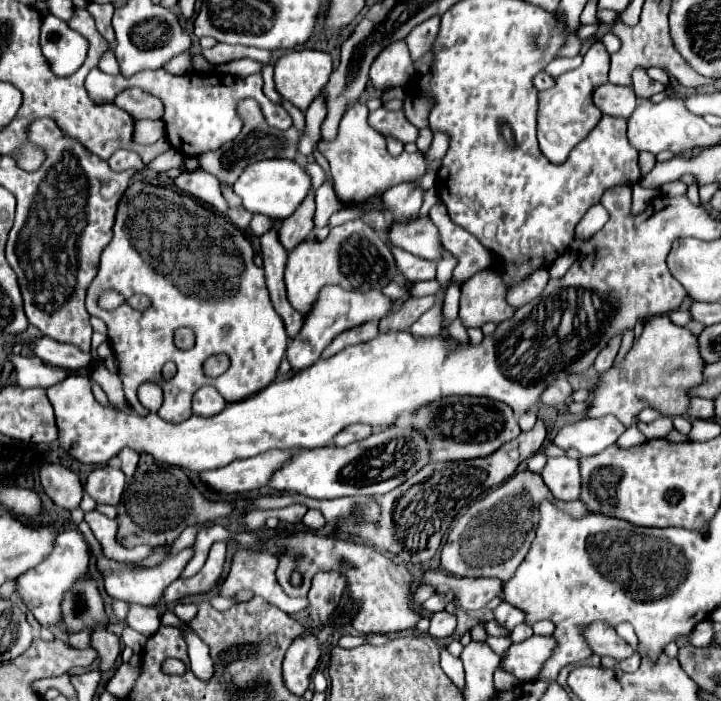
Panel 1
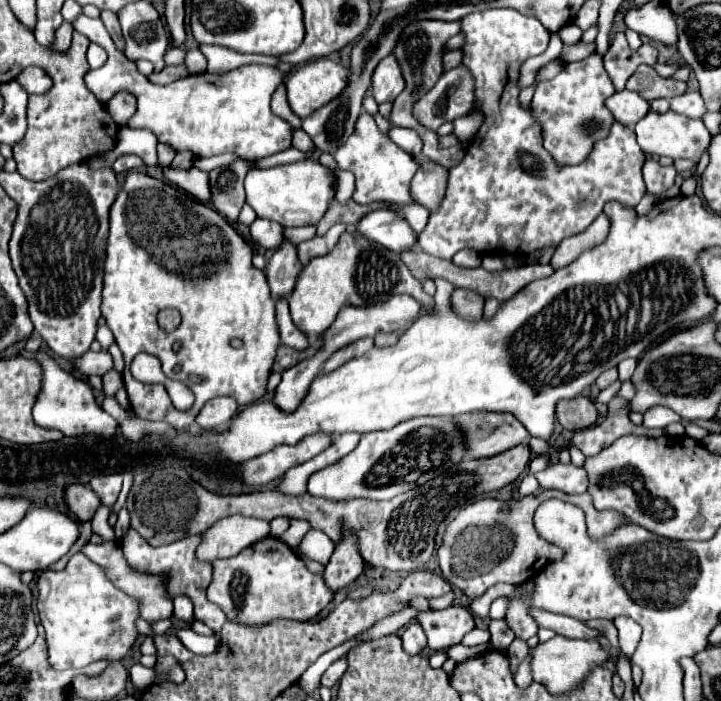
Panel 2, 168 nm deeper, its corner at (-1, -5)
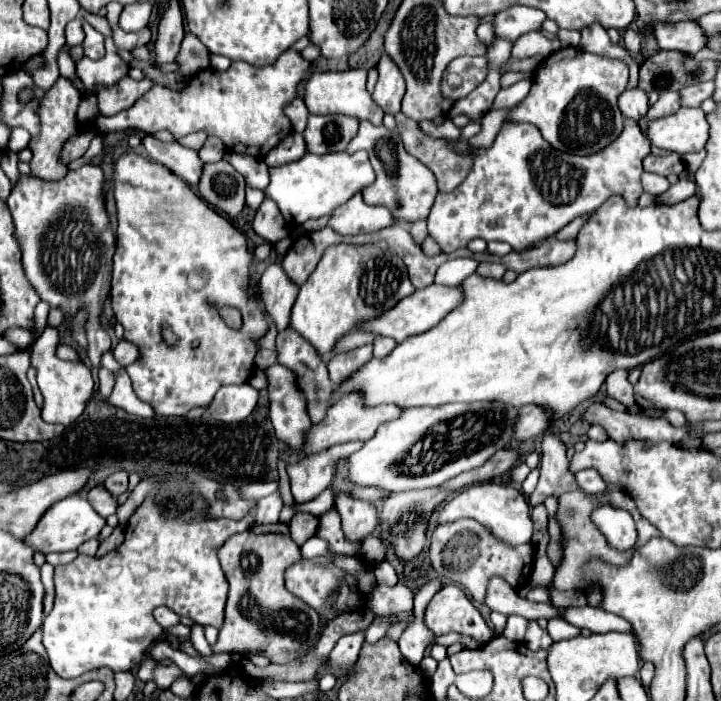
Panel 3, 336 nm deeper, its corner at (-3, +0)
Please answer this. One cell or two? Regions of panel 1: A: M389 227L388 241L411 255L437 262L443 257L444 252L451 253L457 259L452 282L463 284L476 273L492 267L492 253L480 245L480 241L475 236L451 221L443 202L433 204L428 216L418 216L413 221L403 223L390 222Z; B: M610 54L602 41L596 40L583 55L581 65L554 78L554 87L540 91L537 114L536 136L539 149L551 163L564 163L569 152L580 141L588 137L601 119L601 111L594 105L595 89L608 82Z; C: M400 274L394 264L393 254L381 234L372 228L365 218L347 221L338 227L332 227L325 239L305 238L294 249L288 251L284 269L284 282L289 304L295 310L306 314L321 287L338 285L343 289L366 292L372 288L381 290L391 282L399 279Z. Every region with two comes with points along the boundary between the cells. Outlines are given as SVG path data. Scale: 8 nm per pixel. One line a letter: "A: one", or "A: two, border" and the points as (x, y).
A: two, border (428, 215), (437, 229), (440, 245), (444, 251)
B: one
C: one

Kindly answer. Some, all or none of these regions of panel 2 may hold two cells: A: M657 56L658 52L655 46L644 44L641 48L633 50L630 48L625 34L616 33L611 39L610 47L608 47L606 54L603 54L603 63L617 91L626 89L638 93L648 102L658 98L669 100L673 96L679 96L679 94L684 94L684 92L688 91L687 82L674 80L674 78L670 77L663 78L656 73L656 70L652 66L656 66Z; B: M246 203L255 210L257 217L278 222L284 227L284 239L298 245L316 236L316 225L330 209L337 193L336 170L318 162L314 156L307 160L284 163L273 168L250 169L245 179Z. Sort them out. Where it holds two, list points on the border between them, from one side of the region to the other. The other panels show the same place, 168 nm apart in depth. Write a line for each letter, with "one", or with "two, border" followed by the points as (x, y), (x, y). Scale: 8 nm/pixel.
A: two, border (651, 66), (649, 64), (642, 64), (627, 79), (624, 84), (625, 88)
B: two, border (314, 225), (299, 226), (284, 228)

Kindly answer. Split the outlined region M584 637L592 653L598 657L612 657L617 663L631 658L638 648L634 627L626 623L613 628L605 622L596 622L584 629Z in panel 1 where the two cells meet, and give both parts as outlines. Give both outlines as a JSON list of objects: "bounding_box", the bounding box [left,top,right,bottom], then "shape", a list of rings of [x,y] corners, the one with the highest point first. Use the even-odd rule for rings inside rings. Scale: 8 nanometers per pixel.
[{"bounding_box":[584,622,636,663],"shape":[[[605,622],[587,626],[584,637],[592,653],[596,653],[598,657],[612,657],[617,663],[631,658],[636,651],[631,644],[617,635],[616,628]]]},{"bounding_box":[616,623,638,650],"shape":[[[621,623],[616,627],[616,632],[621,639],[624,639],[626,643],[629,643],[633,646],[635,650],[638,648],[638,638],[634,632],[634,627],[630,624]]]}]

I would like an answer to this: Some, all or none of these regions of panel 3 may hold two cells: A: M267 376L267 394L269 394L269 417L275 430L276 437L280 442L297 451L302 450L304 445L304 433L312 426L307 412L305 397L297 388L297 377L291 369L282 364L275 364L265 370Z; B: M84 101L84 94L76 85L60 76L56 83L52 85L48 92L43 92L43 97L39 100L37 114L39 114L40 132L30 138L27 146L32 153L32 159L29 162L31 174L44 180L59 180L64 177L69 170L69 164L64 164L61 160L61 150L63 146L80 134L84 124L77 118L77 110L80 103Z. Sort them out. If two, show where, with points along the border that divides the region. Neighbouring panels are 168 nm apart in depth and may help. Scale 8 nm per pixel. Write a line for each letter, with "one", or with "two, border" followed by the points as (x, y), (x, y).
A: one
B: one

